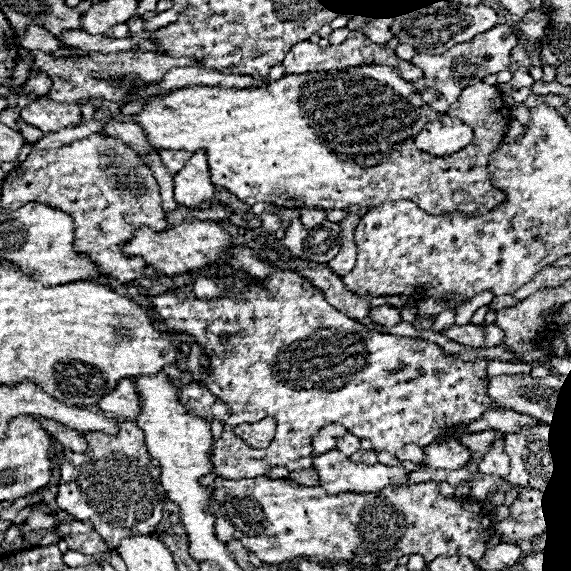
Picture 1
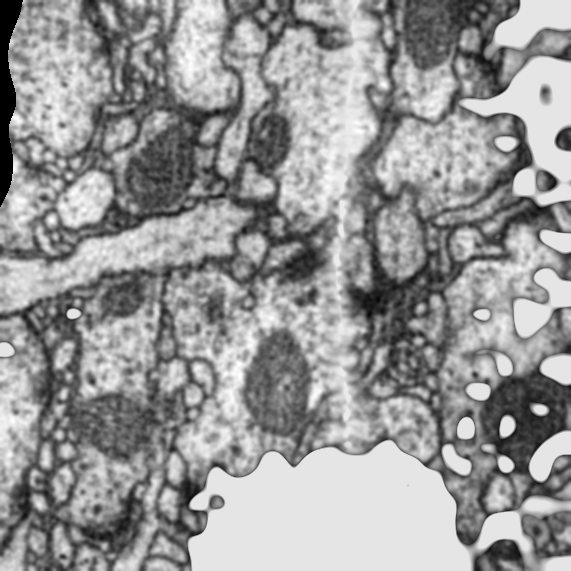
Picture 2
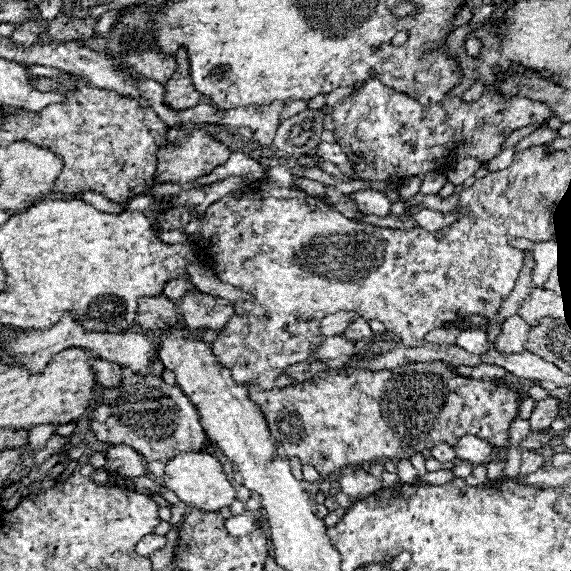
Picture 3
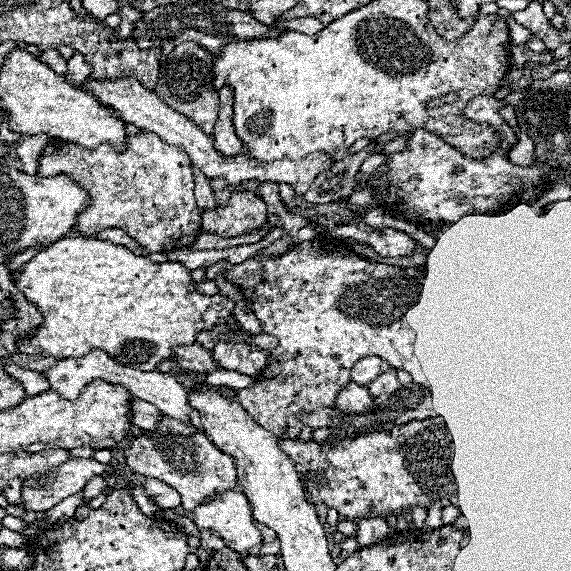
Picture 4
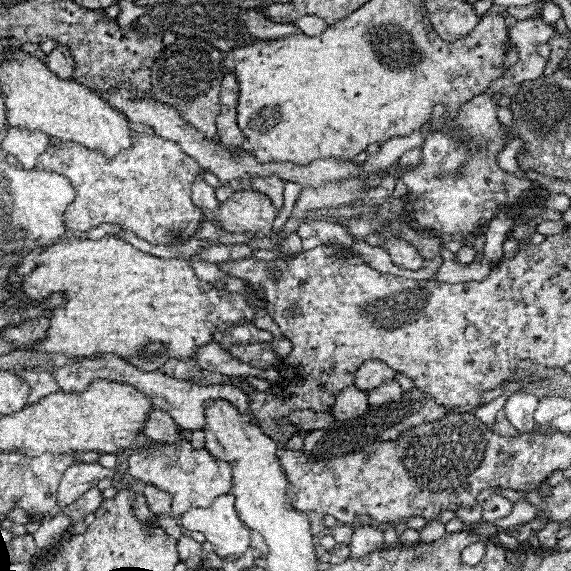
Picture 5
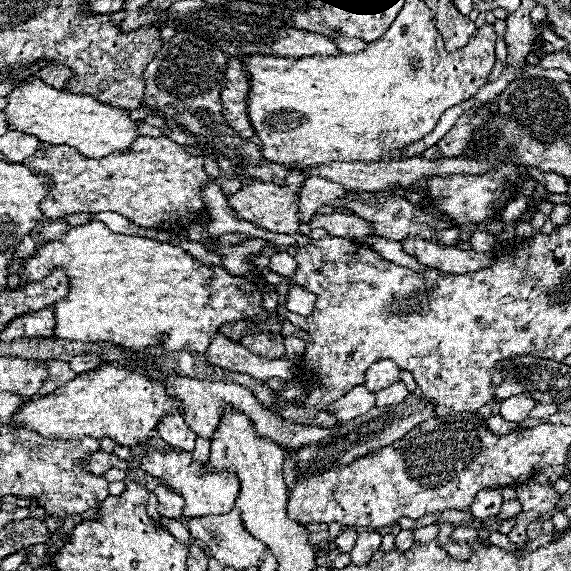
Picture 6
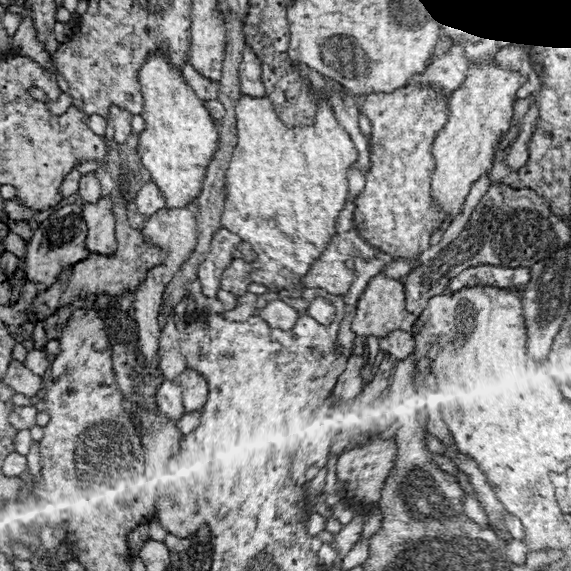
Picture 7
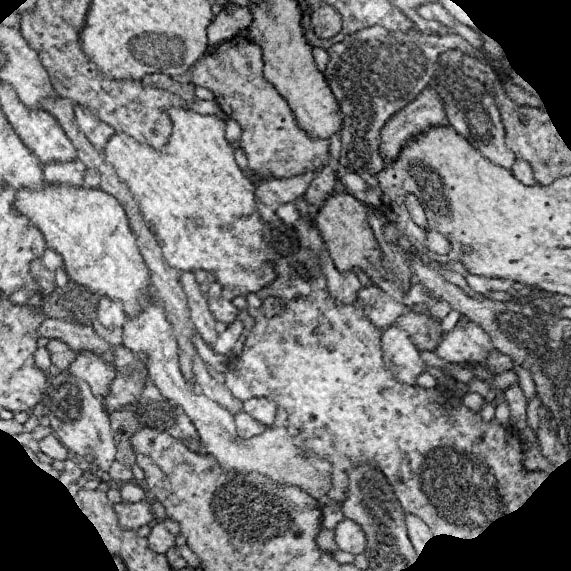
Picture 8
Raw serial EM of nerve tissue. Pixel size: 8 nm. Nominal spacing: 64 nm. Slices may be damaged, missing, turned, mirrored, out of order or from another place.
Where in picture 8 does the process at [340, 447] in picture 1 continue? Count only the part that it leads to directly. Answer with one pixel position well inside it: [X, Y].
[248, 428]

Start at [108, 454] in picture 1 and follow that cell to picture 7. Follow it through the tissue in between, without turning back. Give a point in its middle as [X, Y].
[100, 238]

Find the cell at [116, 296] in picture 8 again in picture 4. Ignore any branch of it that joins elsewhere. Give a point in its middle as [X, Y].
[101, 418]

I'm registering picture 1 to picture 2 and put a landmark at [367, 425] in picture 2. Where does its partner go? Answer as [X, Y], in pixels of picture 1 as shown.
[385, 269]

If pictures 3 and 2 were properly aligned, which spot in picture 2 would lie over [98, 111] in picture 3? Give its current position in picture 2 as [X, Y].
[469, 166]

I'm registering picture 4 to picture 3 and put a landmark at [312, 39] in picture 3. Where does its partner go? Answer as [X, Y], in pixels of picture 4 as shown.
[357, 87]

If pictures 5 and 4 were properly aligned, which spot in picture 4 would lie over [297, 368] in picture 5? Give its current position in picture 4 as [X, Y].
[287, 364]

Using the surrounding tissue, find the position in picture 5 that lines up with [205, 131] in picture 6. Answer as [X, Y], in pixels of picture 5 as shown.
[206, 136]

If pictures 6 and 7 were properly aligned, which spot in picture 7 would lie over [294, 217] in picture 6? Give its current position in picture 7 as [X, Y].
[371, 324]

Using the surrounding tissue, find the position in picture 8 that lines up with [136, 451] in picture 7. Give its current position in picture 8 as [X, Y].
[262, 479]

